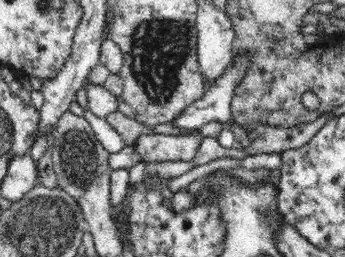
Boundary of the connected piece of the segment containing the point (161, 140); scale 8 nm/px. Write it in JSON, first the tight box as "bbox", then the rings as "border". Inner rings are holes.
{"bbox":[134,131,204,163],"border":[[[197,131],[176,136],[146,134],[146,136],[138,137],[134,146],[143,158],[144,163],[191,161],[197,156],[203,140],[204,136]]]}

